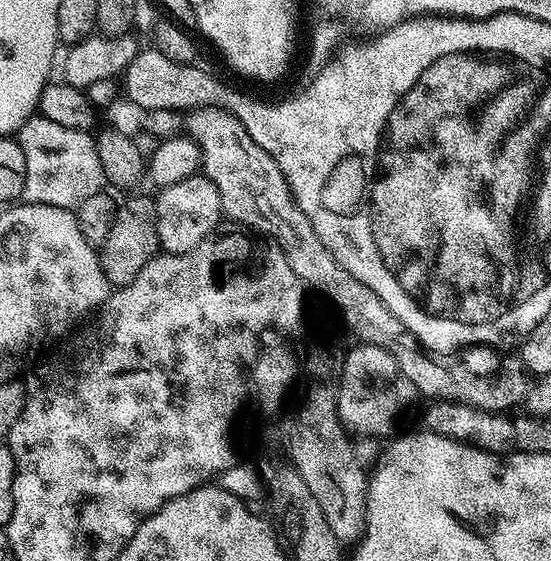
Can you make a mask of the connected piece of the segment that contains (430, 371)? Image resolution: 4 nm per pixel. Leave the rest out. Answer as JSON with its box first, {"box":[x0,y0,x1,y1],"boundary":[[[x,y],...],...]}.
{"box":[377,318,524,413],"boundary":[[[396,318],[396,330],[400,330],[400,342],[396,346],[404,346],[404,350],[392,350],[388,348],[388,342],[380,342],[377,347],[384,349],[394,356],[399,370],[408,380],[413,389],[428,396],[433,401],[456,402],[460,405],[478,407],[479,410],[488,410],[492,413],[507,411],[508,407],[521,403],[523,388],[519,387],[524,380],[519,376],[519,367],[506,366],[502,372],[508,378],[498,378],[490,375],[490,362],[494,358],[495,351],[491,347],[475,346],[465,349],[458,360],[446,366],[439,359],[427,356],[427,353],[419,346],[419,342],[413,333],[409,332],[400,320]]]}

